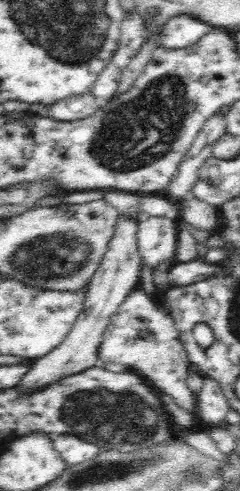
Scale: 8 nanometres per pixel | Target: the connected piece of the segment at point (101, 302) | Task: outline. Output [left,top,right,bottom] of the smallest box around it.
[16,214,141,391]

